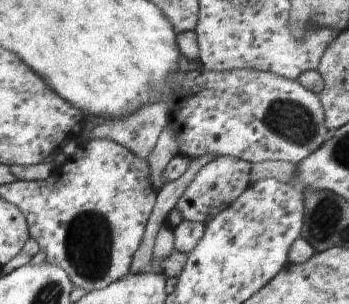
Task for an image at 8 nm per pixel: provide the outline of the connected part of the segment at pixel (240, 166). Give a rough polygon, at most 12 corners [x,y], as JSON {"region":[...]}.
{"region":[[216,157],[175,208],[206,225],[252,183],[252,163]]}

